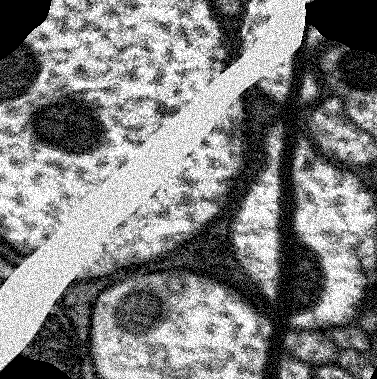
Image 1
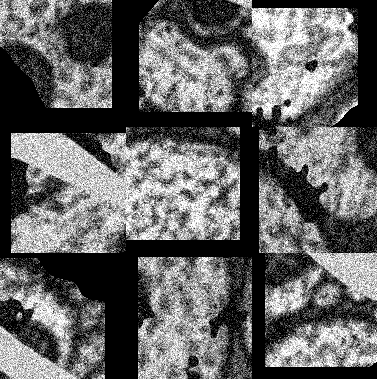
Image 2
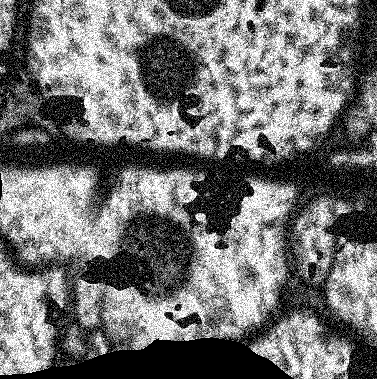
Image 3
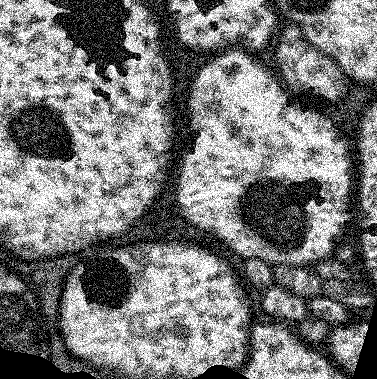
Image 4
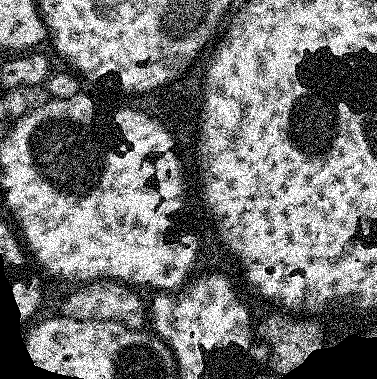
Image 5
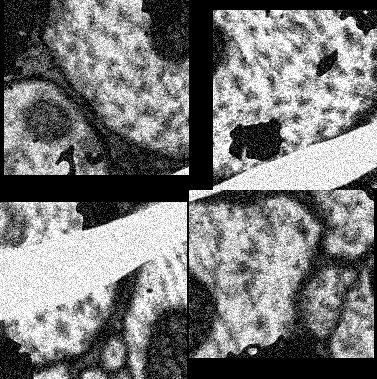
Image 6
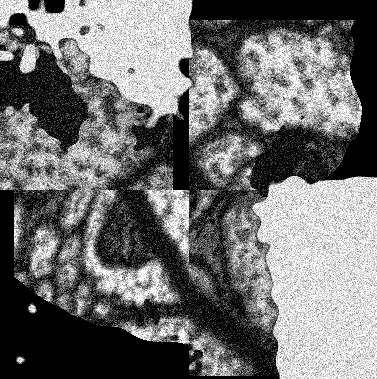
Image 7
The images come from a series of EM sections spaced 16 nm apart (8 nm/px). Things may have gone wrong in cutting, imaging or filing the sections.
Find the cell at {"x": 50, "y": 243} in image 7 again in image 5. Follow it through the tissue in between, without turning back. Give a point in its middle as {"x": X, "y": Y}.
{"x": 34, "y": 70}

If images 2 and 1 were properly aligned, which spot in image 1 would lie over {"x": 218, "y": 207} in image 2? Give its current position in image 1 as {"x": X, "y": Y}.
{"x": 154, "y": 109}

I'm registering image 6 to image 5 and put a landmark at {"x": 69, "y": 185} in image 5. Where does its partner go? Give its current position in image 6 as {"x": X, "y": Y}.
{"x": 204, "y": 322}

